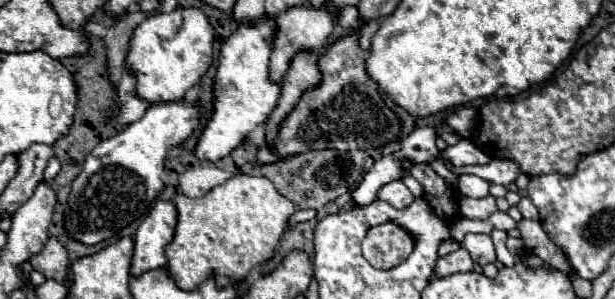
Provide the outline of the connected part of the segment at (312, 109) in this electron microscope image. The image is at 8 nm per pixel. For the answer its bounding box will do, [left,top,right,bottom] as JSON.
[268,27,402,161]

